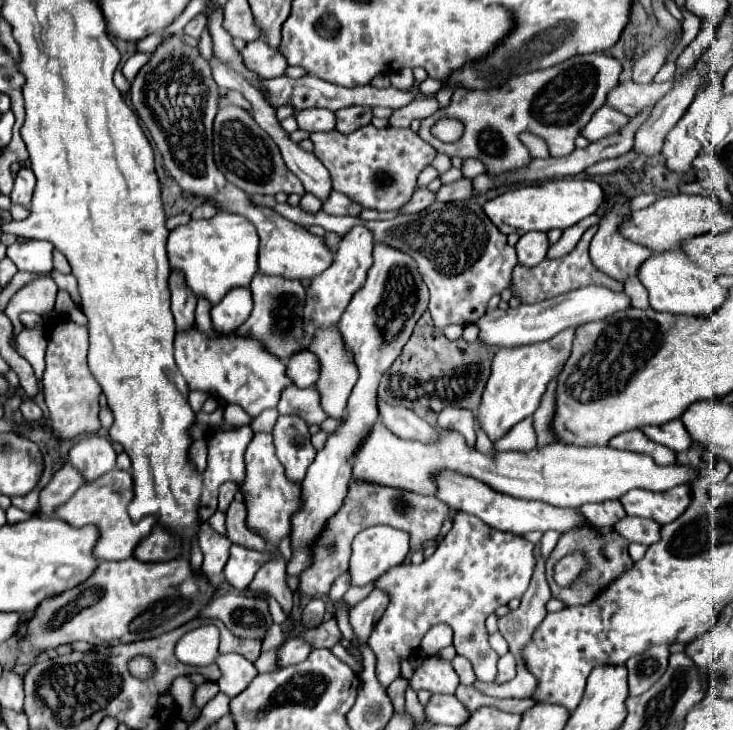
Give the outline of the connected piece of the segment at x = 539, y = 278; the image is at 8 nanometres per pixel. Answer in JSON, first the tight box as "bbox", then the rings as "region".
{"bbox":[513,226,623,304],"region":[[[597,226],[587,228],[585,234],[581,236],[581,240],[577,242],[577,246],[573,248],[573,252],[569,252],[563,258],[557,258],[557,260],[545,258],[535,268],[525,268],[525,266],[517,264],[515,270],[513,270],[513,294],[519,296],[521,302],[525,302],[525,304],[535,304],[535,302],[541,302],[541,300],[547,300],[547,298],[555,298],[559,294],[565,294],[569,290],[575,290],[575,288],[587,286],[587,284],[601,284],[601,286],[611,288],[611,290],[623,290],[623,282],[599,272],[593,266],[591,258],[589,258],[589,242],[591,242],[595,232],[597,232]]]}

